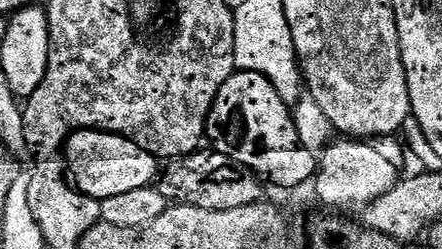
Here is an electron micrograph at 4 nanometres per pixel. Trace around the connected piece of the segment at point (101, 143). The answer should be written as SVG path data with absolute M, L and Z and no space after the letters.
M111 130L73 132L65 145L65 164L75 175L74 183L80 192L100 202L105 198L117 198L117 194L129 194L129 190L148 187L154 181L151 179L155 176L155 163L156 157Z

